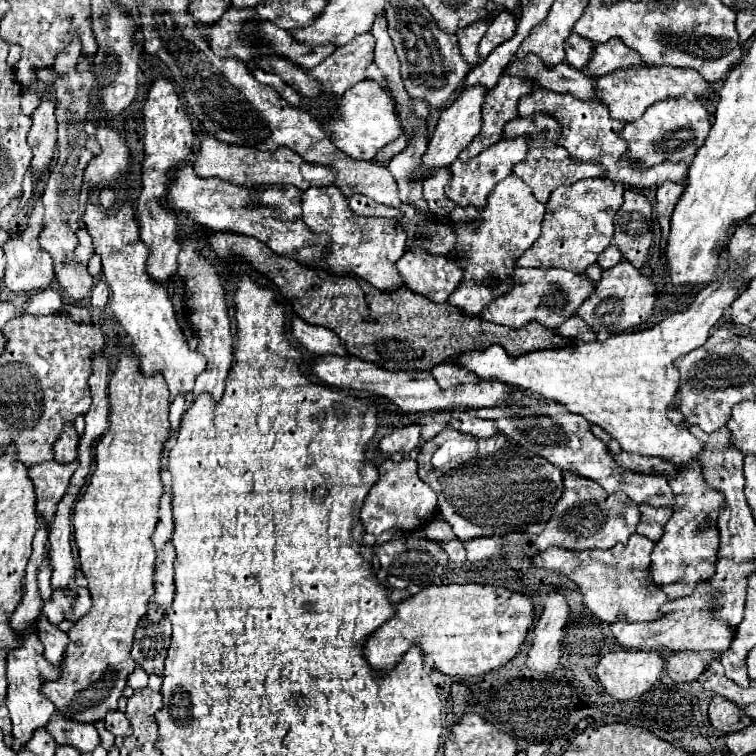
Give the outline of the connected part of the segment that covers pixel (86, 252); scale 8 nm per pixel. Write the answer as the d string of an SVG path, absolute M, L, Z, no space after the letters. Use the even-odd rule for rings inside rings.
M81 226L81 228L77 230L77 240L79 240L79 244L77 244L77 248L75 248L75 260L77 260L79 264L87 264L89 258L93 256L93 252L95 252L93 240L91 240L87 228Z

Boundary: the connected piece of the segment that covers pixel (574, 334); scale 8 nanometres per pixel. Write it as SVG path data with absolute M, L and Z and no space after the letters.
M575 314L571 316L569 320L565 320L559 328L557 328L557 334L565 336L565 338L579 338L583 342L595 342L597 340L597 334Z

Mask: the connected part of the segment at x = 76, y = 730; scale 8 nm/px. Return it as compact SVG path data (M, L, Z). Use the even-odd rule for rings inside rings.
M57 714L45 728L57 744L67 744L81 752L91 752L99 744L99 734L93 724L77 724L75 720Z

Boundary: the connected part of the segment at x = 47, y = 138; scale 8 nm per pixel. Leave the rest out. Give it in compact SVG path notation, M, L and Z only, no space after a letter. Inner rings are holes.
M51 92L41 94L41 104L33 112L33 126L27 134L27 142L33 150L33 170L39 178L47 168L57 144L57 122L55 122L55 96Z

